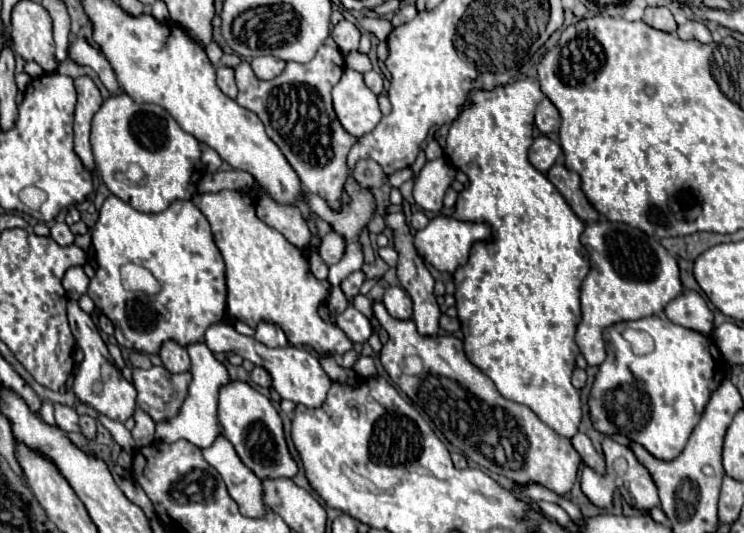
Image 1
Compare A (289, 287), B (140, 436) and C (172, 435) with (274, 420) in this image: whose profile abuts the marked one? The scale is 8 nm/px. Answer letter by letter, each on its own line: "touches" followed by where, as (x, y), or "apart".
A: apart
B: apart
C: touches (217, 406)

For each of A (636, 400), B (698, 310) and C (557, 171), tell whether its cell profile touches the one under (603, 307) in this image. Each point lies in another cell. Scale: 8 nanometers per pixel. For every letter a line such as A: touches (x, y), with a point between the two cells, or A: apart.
A: touches (618, 323)
B: touches (672, 300)
C: touches (594, 222)

